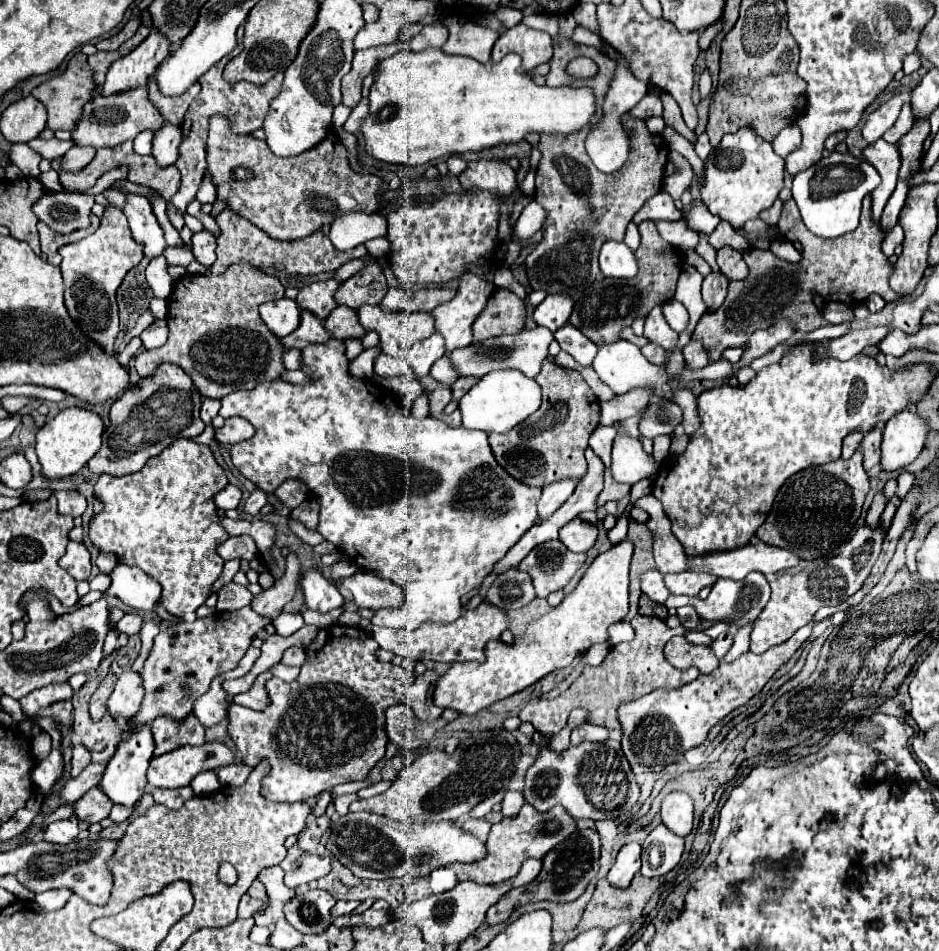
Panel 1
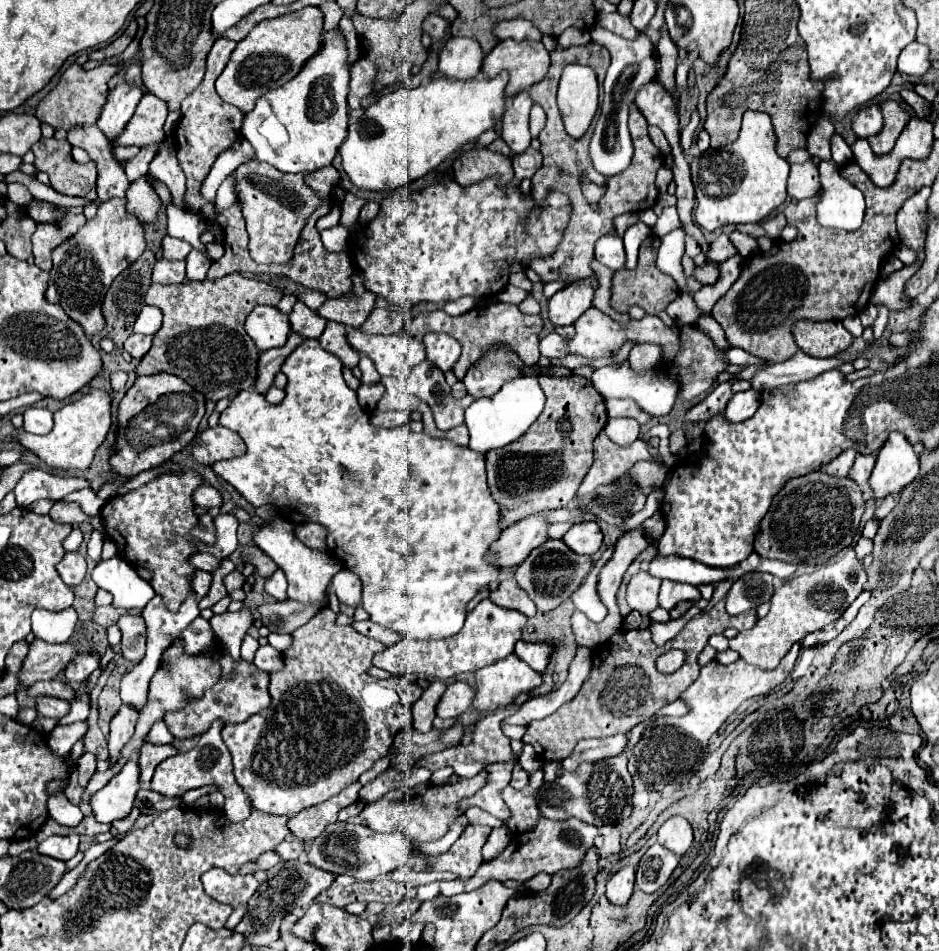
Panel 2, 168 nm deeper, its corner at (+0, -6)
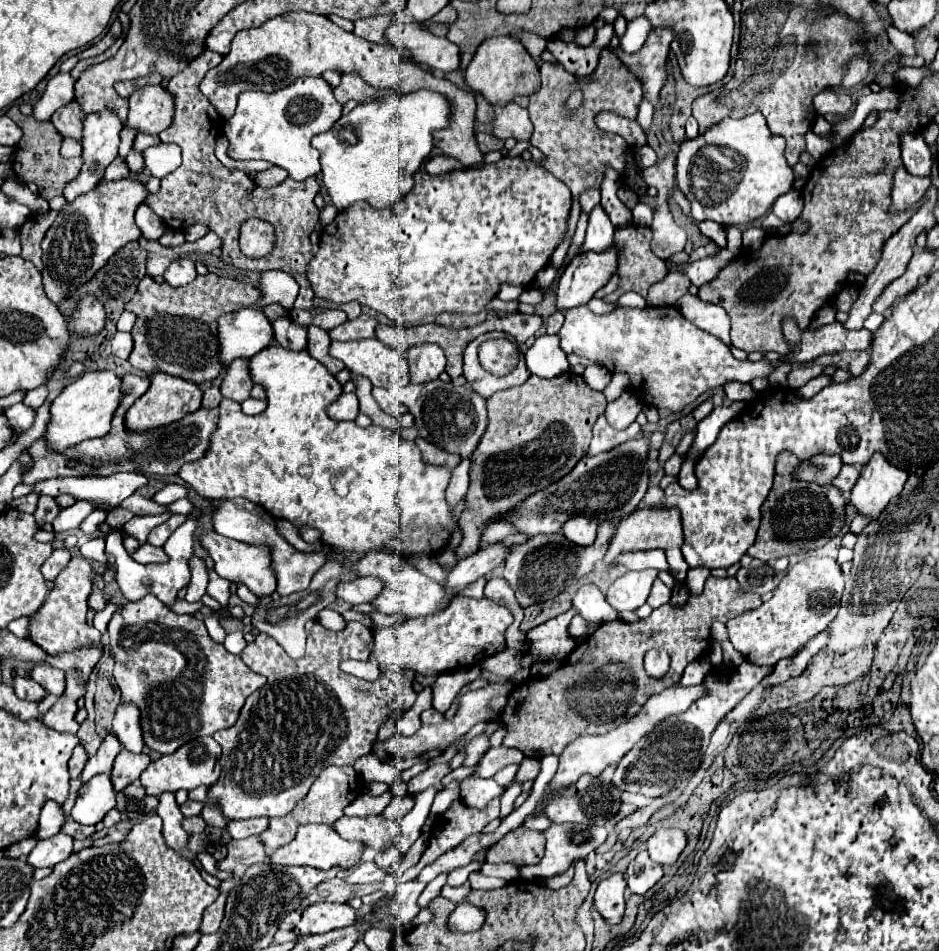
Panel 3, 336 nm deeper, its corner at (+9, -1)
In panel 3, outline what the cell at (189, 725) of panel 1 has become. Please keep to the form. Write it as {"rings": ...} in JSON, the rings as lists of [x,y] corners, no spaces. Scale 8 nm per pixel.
{"rings":[[[122,749],[114,759],[114,767],[112,767],[112,783],[116,791],[122,791],[126,785],[134,783],[140,777],[140,773],[148,767],[148,763],[150,763],[150,755],[130,753]]]}

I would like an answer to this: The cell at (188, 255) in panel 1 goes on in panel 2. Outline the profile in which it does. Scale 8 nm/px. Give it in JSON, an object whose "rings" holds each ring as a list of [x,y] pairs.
{"rings":[[[165,236],[163,238],[163,256],[167,256],[169,260],[185,260],[187,254],[191,252],[191,246],[185,242],[185,240],[179,240],[179,238],[171,238],[171,236]]]}

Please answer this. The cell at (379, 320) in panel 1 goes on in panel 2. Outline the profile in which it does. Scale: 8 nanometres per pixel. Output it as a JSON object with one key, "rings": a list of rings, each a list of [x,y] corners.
{"rings":[[[359,328],[347,330],[347,342],[359,354],[373,360],[377,372],[383,378],[397,378],[401,382],[401,392],[407,392],[409,368],[425,360],[425,346],[407,334],[393,336],[369,336]]]}

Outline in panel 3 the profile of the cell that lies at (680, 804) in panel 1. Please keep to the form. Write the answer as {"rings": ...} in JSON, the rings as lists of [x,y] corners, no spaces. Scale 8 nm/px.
{"rings":[[[676,827],[658,829],[646,841],[646,849],[652,855],[652,859],[656,859],[656,863],[662,865],[672,865],[684,847],[686,847],[686,833]]]}

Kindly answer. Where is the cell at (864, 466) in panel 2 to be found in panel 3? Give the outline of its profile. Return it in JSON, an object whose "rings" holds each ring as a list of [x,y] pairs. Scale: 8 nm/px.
{"rings":[[[844,465],[842,471],[838,473],[838,477],[832,483],[836,487],[840,487],[840,491],[844,493],[844,497],[848,499],[848,495],[850,495],[850,491],[852,491],[852,487],[854,487],[854,483],[856,483],[858,477],[860,477],[860,469],[856,465]]]}

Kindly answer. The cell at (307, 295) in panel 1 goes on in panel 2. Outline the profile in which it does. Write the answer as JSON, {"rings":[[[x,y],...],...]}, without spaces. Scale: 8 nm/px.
{"rings":[[[297,302],[293,306],[293,312],[289,314],[289,324],[291,332],[301,334],[303,338],[319,338],[327,322],[321,316],[317,316],[317,312],[309,310],[303,302]]]}

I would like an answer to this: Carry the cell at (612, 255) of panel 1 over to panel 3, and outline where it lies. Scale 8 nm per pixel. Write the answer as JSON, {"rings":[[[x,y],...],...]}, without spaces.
{"rings":[[[600,205],[594,207],[594,211],[590,213],[590,219],[588,219],[586,241],[584,241],[582,249],[596,251],[596,253],[606,251],[614,243],[614,231],[616,231],[616,227],[608,219],[606,211]]]}

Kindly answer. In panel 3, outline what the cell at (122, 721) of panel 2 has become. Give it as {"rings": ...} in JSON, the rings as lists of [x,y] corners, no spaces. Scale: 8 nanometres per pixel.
{"rings":[[[108,733],[108,735],[104,737],[98,753],[88,759],[88,763],[86,763],[84,771],[82,771],[82,781],[88,781],[88,779],[92,779],[92,777],[98,775],[98,773],[110,773],[112,763],[114,763],[114,759],[116,759],[118,751],[120,751],[120,741],[118,741],[118,737],[116,737],[114,733]]]}

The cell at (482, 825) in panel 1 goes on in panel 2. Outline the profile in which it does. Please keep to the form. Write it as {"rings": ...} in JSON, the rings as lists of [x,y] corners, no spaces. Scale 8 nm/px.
{"rings":[[[469,824],[459,836],[459,840],[445,854],[433,860],[433,864],[429,864],[429,870],[441,870],[441,872],[449,870],[455,872],[461,880],[471,878],[473,872],[477,872],[477,868],[483,862],[481,848],[485,846],[489,834],[491,834],[489,826]]]}

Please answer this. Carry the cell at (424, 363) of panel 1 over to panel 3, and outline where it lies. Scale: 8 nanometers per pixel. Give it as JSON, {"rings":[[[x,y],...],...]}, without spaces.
{"rings":[[[440,379],[428,383],[408,383],[400,393],[400,403],[414,415],[420,437],[440,445],[448,453],[460,453],[468,457],[474,453],[480,435],[486,429],[486,401],[476,395],[468,385],[462,385],[462,393],[452,393],[452,385]]]}

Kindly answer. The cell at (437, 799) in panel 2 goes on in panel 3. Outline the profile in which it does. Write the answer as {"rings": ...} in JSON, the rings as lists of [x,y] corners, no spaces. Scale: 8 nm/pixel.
{"rings":[[[368,815],[368,817],[340,817],[334,823],[336,831],[348,841],[362,841],[366,847],[382,849],[388,841],[398,841],[400,825],[394,821],[384,819],[382,815]]]}

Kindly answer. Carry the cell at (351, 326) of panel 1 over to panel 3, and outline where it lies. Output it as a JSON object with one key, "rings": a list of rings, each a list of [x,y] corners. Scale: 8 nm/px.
{"rings":[[[316,325],[308,327],[308,351],[314,355],[314,359],[324,363],[328,367],[328,371],[332,371],[336,375],[338,371],[344,369],[344,363],[340,363],[340,359],[334,359],[328,353],[328,345],[330,345],[328,331],[324,331],[324,329],[316,327]]]}

